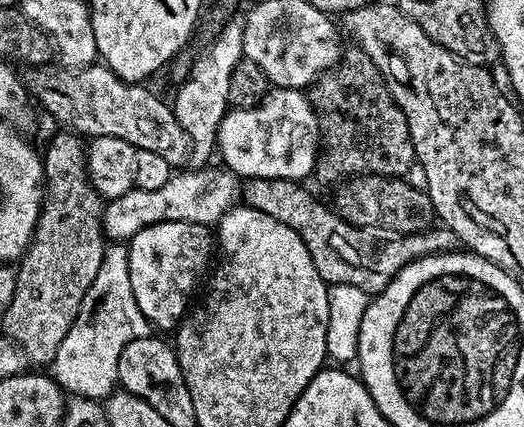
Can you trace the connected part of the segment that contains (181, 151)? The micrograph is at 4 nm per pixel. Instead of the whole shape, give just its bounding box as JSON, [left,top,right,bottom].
[27,64,189,168]

